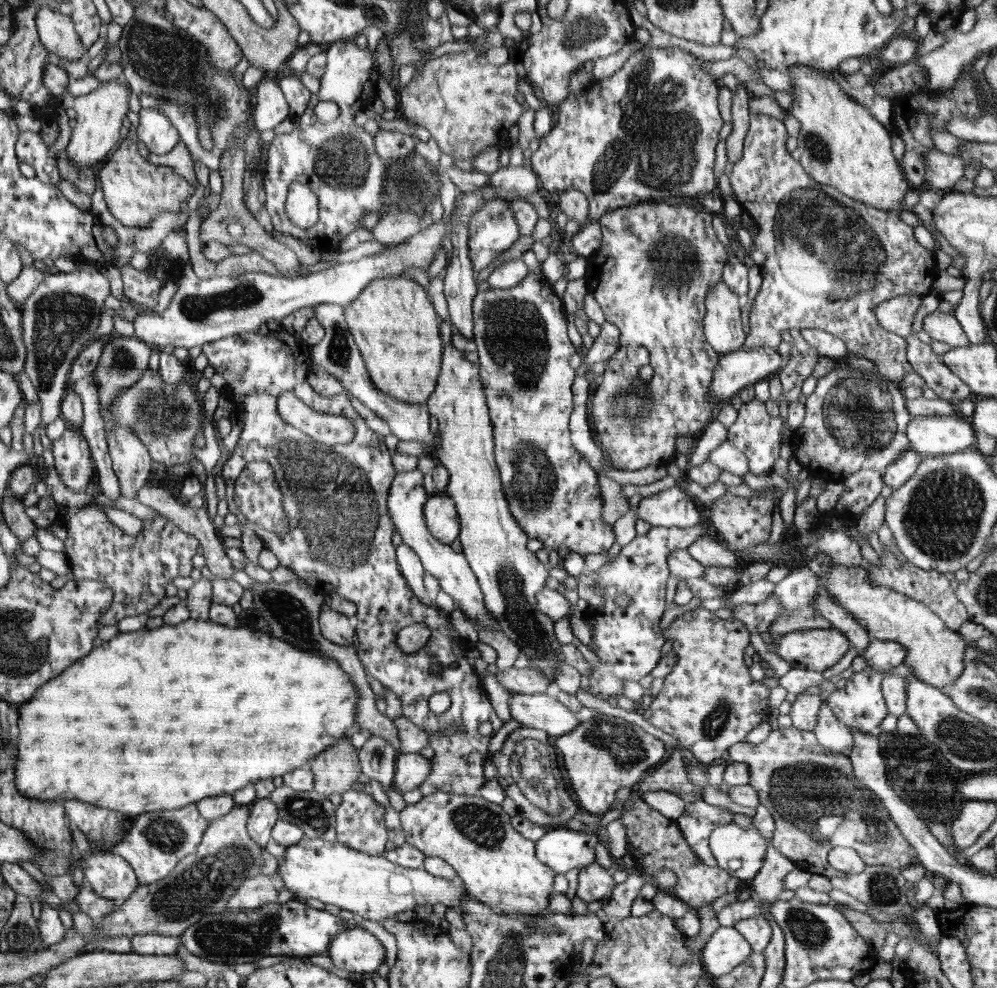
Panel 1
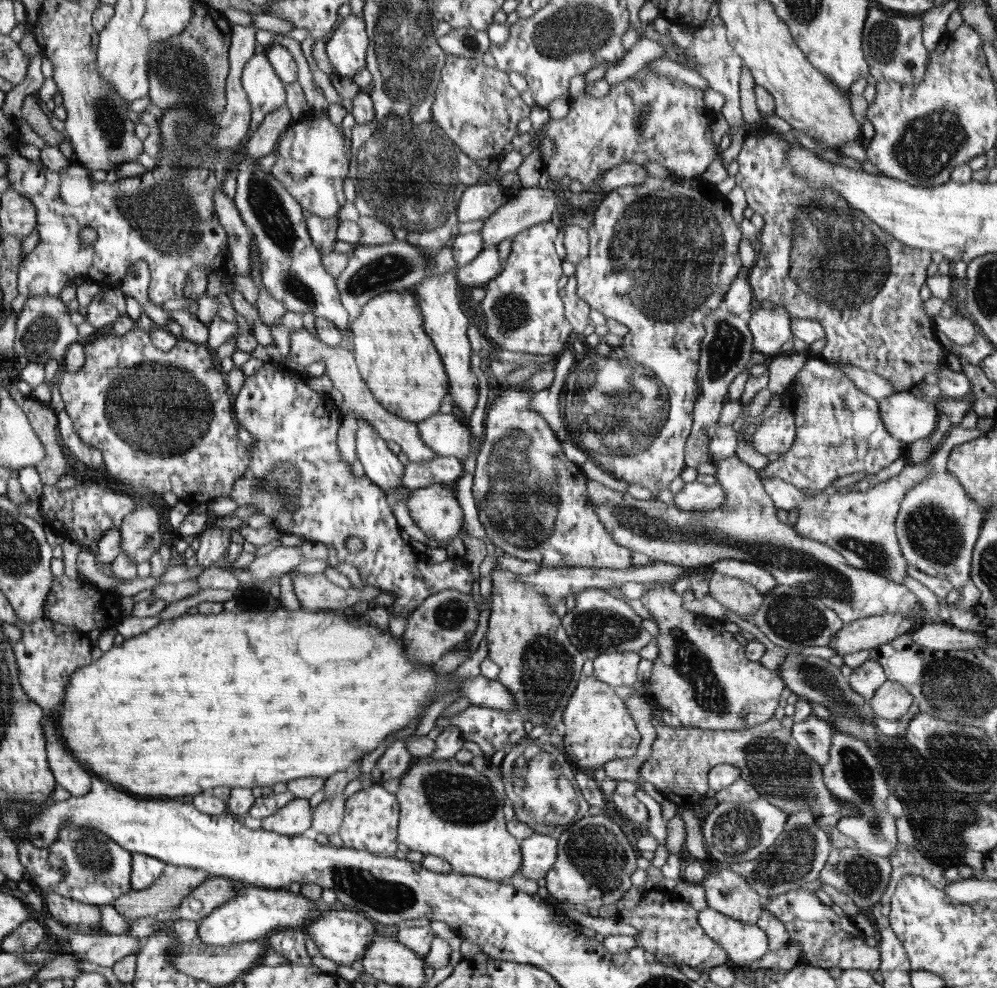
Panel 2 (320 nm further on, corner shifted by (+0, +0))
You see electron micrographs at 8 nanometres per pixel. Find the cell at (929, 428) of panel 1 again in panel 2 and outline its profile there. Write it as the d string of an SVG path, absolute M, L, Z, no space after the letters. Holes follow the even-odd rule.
M911 390L900 391L879 400L878 408L886 430L903 444L910 445L919 438L930 436L937 428L940 412L935 404L918 398Z

